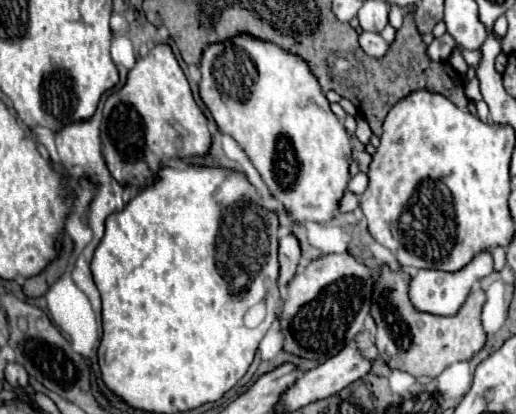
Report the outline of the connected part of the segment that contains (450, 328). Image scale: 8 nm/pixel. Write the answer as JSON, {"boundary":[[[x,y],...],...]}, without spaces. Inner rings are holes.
{"boundary":[[[378,264],[378,274],[372,290],[370,314],[376,322],[376,348],[390,368],[406,370],[414,378],[436,378],[444,368],[458,360],[470,360],[486,342],[486,332],[480,324],[480,312],[486,300],[482,288],[470,292],[462,308],[454,316],[436,316],[420,312],[408,298],[410,276],[404,270],[392,270],[388,264]]]}

